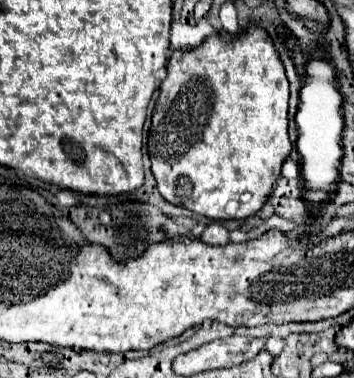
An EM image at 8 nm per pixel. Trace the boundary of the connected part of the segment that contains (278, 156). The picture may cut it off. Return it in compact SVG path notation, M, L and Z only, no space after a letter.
M249 26L249 30L245 34L235 36L233 40L225 42L221 38L221 34L211 34L199 48L189 50L189 52L181 52L175 50L173 56L167 62L167 76L159 86L159 100L155 104L153 110L153 118L151 118L151 130L149 130L149 158L151 158L151 170L153 176L157 180L157 188L161 192L161 196L175 204L175 206L183 206L195 214L207 216L211 220L245 220L249 216L253 216L255 212L261 210L261 206L265 204L265 200L269 198L279 174L281 174L281 166L287 160L287 156L291 154L291 140L287 134L287 100L289 100L289 82L285 76L285 68L277 56L277 50L273 48L271 38L267 36L267 32L263 28L255 28Z

